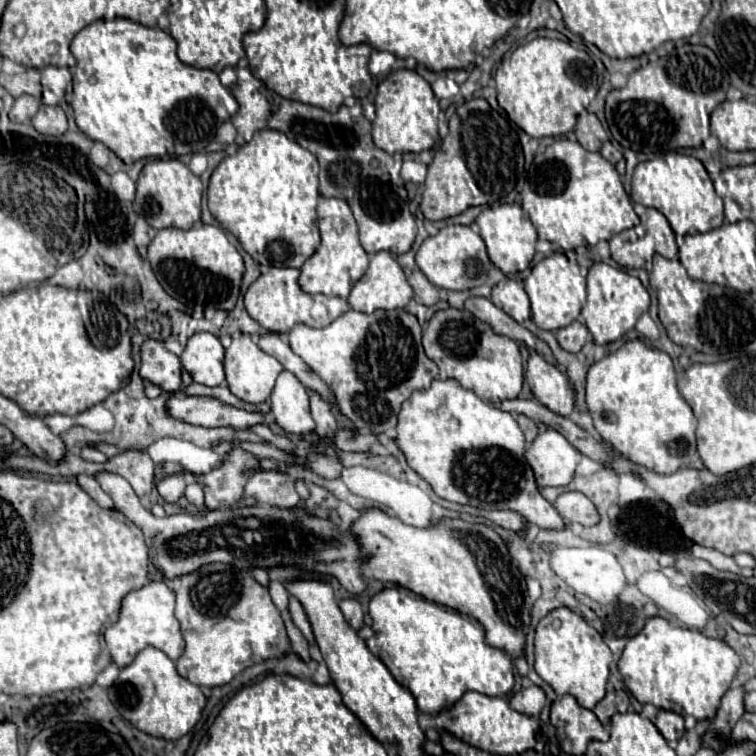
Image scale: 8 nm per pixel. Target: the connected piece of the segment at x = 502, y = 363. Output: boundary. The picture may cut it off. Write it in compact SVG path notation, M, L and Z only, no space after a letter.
M447 307L437 311L423 333L423 347L431 361L437 363L441 379L455 379L465 389L473 389L483 401L499 403L515 399L523 385L523 367L519 345L495 333L487 323L479 321L465 309Z

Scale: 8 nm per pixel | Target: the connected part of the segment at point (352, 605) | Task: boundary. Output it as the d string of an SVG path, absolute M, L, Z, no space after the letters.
M357 599L339 601L339 609L341 609L341 613L351 629L359 631L363 627L363 611L361 611L361 603Z

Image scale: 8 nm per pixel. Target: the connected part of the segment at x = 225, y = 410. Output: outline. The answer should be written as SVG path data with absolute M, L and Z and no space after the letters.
M169 395L165 409L173 419L199 427L231 427L237 431L245 431L265 421L265 413L261 411L245 411L215 397Z

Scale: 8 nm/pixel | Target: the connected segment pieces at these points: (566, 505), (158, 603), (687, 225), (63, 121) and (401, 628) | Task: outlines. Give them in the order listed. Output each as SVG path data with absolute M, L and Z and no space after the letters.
M577 491L561 493L555 501L555 509L569 523L581 523L583 527L591 527L599 523L599 513L595 505L583 493Z
M151 581L145 587L127 593L121 601L119 619L111 627L107 627L103 633L105 643L111 651L113 663L117 667L125 667L133 661L133 657L141 649L149 645L161 649L171 661L177 661L183 653L185 641L183 641L179 621L175 619L173 611L175 611L175 593L163 581Z
M671 151L665 157L657 157L645 163L639 163L631 181L631 199L645 207L655 207L671 223L677 235L687 233L705 233L723 225L723 201L717 199L713 181L709 179L703 163L695 157L681 155Z
M41 105L33 117L33 127L45 135L63 135L67 131L67 117L59 105Z
M383 589L369 603L369 615L373 619L373 637L367 641L367 647L377 655L393 679L411 691L419 711L435 715L463 697L465 691L477 691L483 695L503 697L513 689L513 661L501 649L495 649L485 643L483 629L479 623L463 617L461 613L427 601L407 589Z

